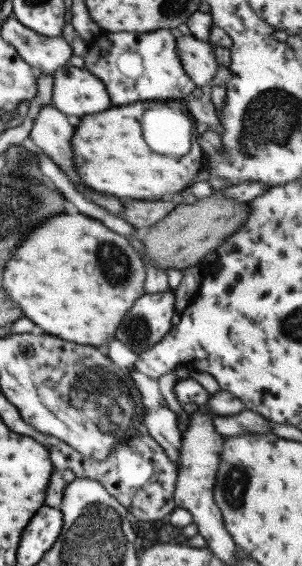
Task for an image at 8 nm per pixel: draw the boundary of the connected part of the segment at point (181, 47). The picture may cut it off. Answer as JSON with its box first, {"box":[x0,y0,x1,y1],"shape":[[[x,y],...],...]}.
{"box":[174,33,218,86],"shape":[[[190,33],[181,34],[174,41],[184,73],[196,86],[207,85],[218,67],[211,44],[192,37]]]}

